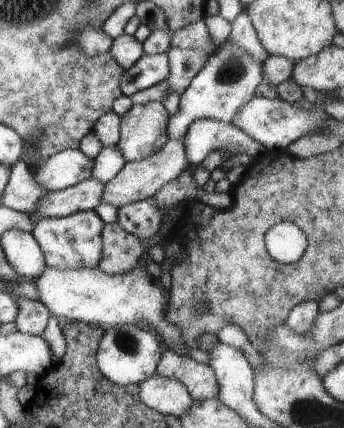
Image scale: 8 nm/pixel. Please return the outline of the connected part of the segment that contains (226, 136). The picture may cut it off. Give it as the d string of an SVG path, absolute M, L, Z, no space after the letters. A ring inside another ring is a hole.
M199 118L192 121L183 136L183 143L185 144L184 148L189 164L200 164L209 152L221 152L221 158L228 163L225 178L231 187L236 186L243 179L248 159L254 157L261 159L267 155L267 150L259 142L238 130L232 123L209 118ZM224 155L230 157L224 159Z

